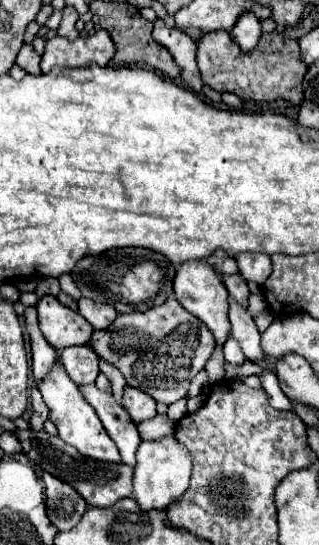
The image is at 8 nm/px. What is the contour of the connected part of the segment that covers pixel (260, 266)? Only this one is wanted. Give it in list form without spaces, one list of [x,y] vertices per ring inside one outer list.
[[[241,252],[235,256],[239,274],[255,284],[263,284],[271,274],[271,258],[267,254],[253,254],[253,252]]]

